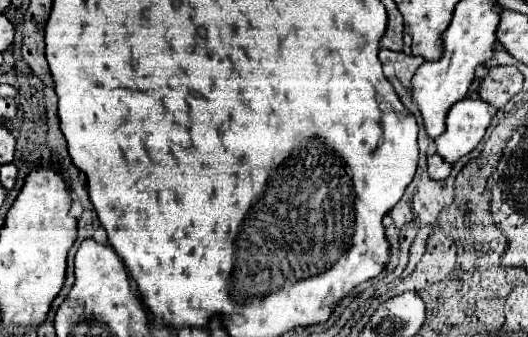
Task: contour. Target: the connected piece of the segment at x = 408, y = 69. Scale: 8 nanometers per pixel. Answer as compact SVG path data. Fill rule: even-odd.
M381 49L379 51L379 59L381 59L381 63L391 63L395 67L395 75L399 77L399 81L407 89L411 89L411 77L415 75L417 67L425 61L423 57L395 53L395 51L387 51L387 49Z

